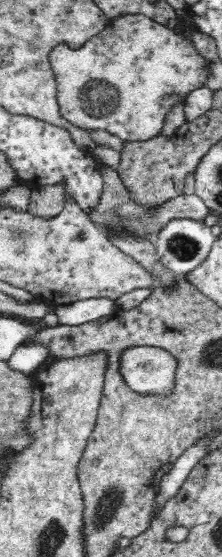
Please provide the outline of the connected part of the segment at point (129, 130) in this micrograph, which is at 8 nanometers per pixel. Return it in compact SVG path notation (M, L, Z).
M144 16L109 20L101 34L92 36L78 47L72 47L68 42L57 44L48 54L48 61L57 79L59 105L65 118L84 131L103 130L126 141L153 138L162 130L164 116L170 106L183 101L188 92L203 86L206 79L206 65L198 56L195 46L189 44L188 38L174 34Z

